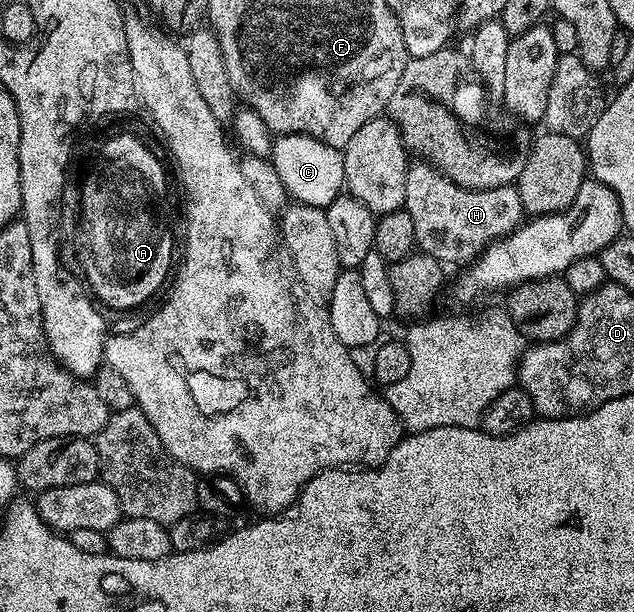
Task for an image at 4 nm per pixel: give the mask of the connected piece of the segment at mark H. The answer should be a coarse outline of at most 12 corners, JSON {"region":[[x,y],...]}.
{"region":[[423,159],[404,210],[416,249],[471,266],[526,217],[515,184],[467,189]]}

